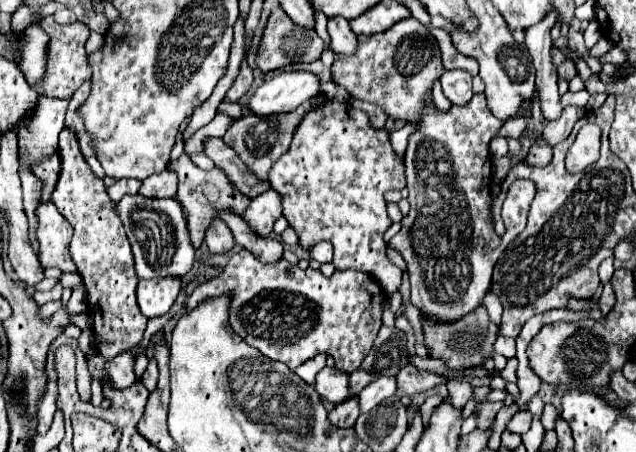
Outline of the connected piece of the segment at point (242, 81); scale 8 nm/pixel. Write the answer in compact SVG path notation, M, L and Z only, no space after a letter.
M241 62L241 68L239 68L237 78L235 78L233 86L229 88L229 92L225 94L225 102L237 102L243 94L249 92L251 84L253 84L253 70L249 68L247 62Z

